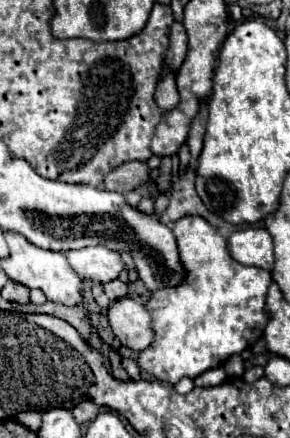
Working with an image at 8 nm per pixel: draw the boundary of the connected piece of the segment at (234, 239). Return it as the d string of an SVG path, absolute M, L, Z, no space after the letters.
M248 227L232 232L228 238L228 252L236 262L246 266L264 270L272 270L274 266L272 238L262 228Z

